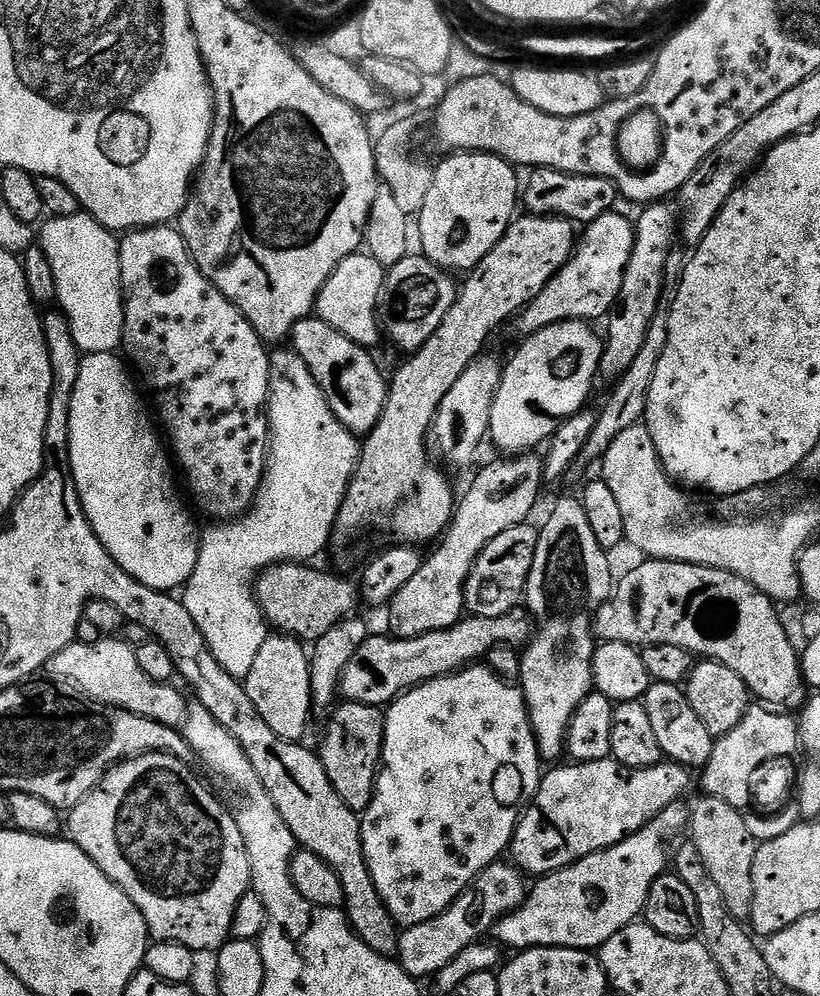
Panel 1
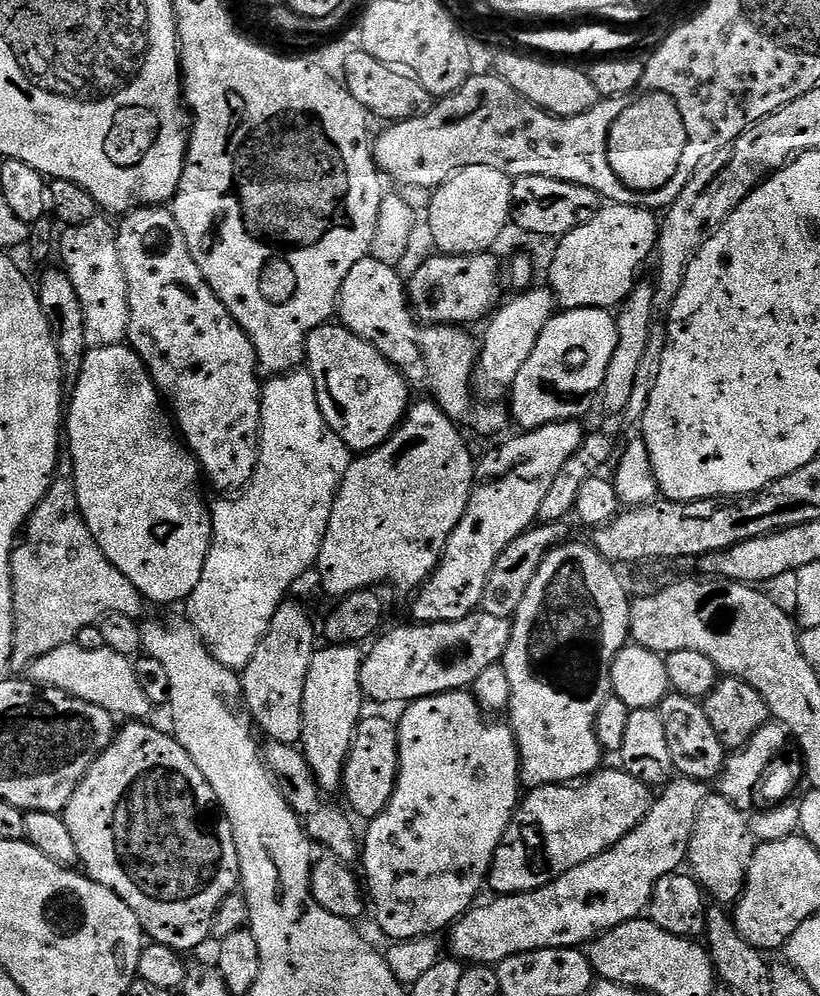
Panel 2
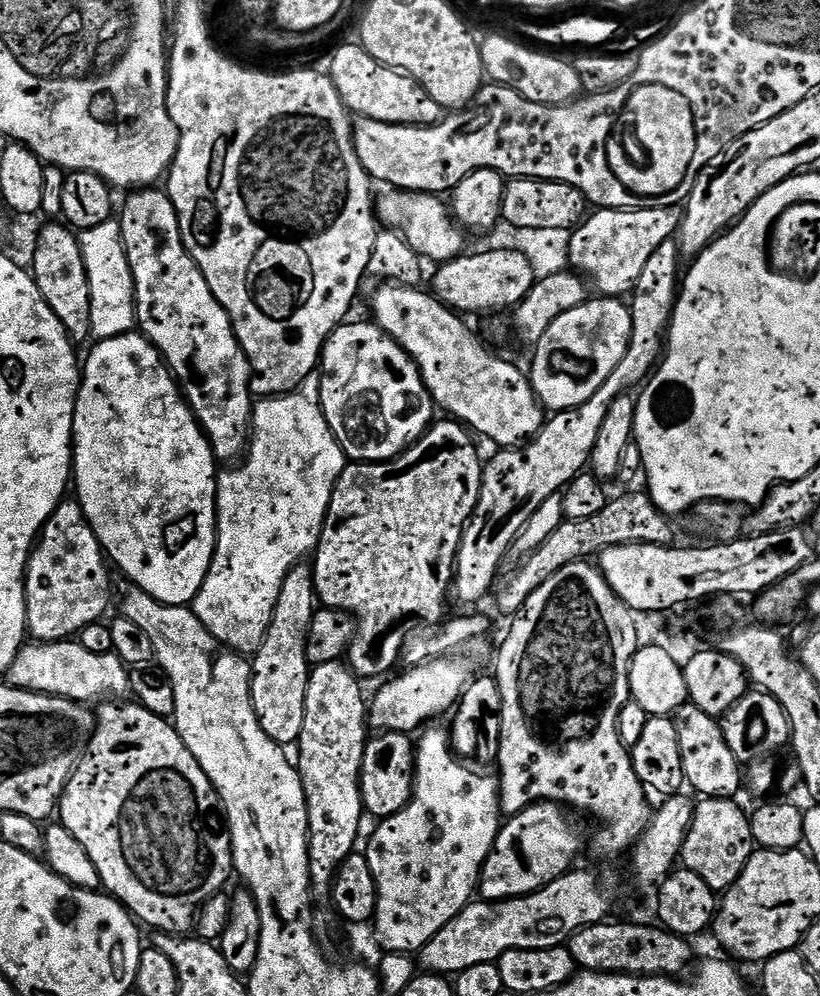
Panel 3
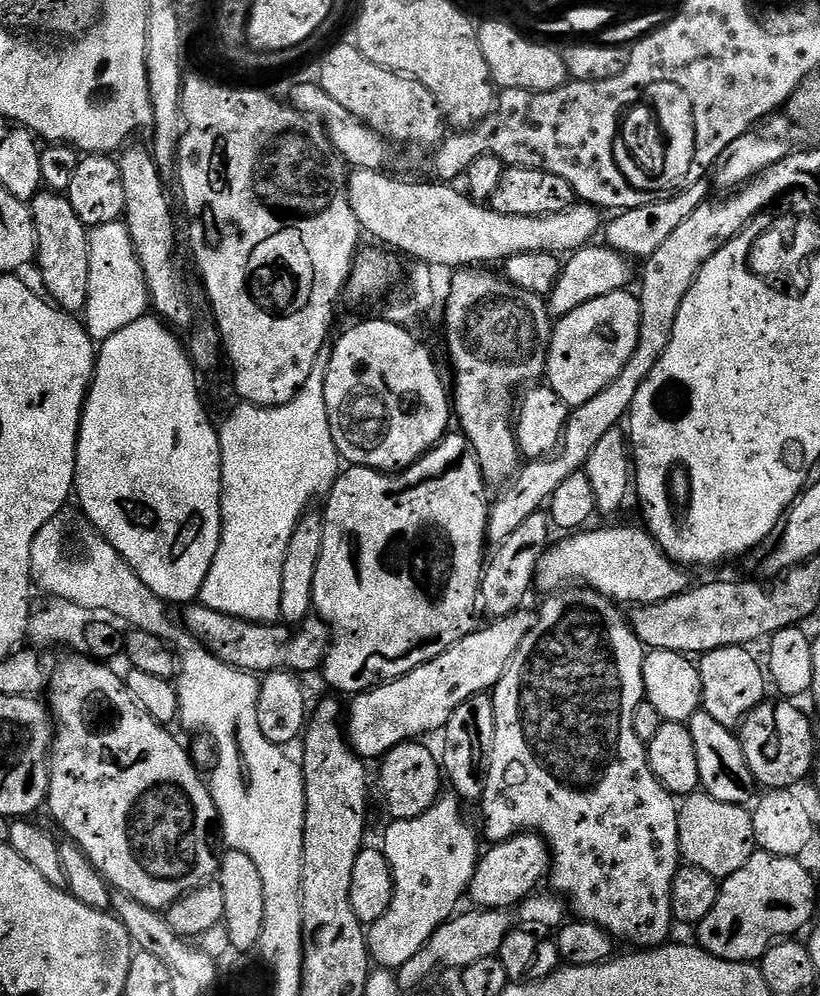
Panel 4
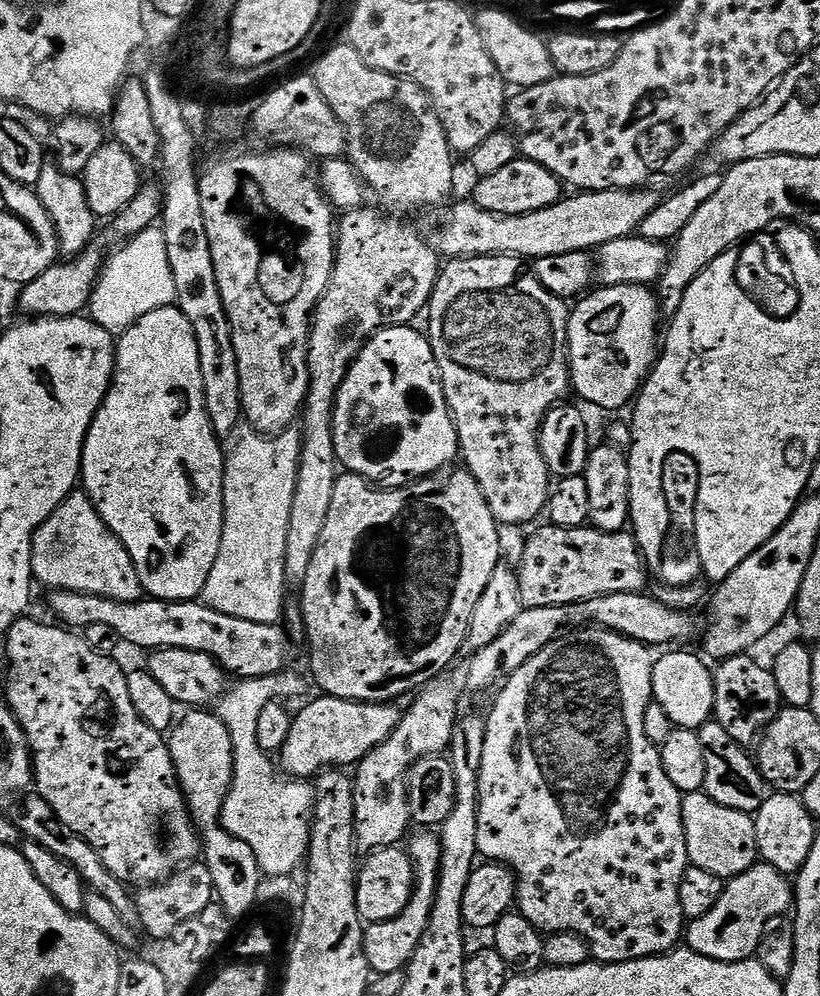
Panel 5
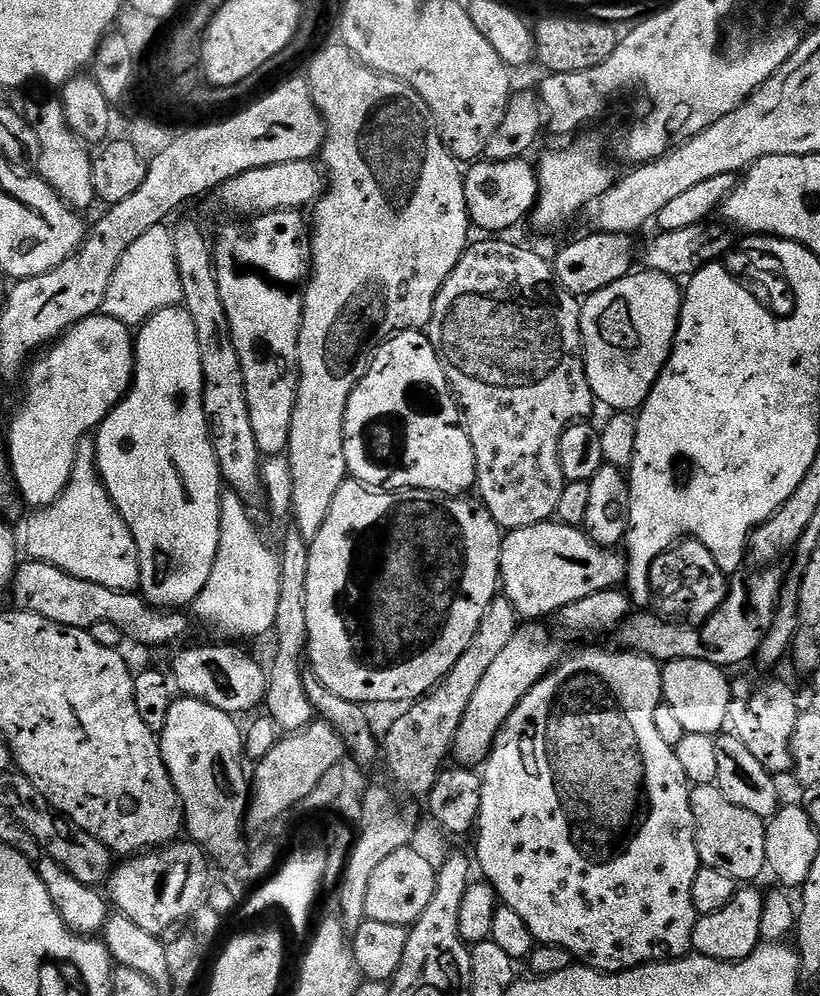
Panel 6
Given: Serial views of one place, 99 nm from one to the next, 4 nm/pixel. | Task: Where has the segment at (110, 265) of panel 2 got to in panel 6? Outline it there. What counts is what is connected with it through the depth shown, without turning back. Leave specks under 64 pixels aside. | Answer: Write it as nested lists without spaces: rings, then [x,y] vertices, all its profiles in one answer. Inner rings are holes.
[[[161,226],[146,230],[134,246],[122,254],[110,286],[106,286],[103,315],[129,326],[139,326],[149,320],[158,310],[177,307],[183,301],[182,279],[175,261],[172,228]]]

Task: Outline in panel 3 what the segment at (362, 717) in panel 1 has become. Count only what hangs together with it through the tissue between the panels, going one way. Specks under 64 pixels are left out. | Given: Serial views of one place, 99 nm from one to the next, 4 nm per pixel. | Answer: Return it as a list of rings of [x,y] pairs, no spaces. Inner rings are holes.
[[[385,732],[373,735],[364,747],[360,771],[360,793],[365,813],[383,818],[398,814],[412,801],[412,786],[416,782],[416,744],[406,732]]]

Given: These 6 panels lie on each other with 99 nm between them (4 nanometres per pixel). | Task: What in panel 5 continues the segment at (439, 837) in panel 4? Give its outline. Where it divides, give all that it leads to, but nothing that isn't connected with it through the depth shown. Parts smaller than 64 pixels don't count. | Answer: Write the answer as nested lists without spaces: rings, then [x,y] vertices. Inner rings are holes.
[[[420,830],[416,837],[411,837],[412,845],[406,851],[412,857],[416,869],[416,888],[412,892],[410,902],[398,918],[390,918],[381,924],[370,924],[364,930],[364,949],[366,962],[370,962],[376,976],[390,974],[391,971],[405,971],[412,961],[414,950],[418,950],[418,942],[422,942],[422,934],[430,922],[430,910],[434,906],[436,879],[440,874],[440,838],[435,831]]]

